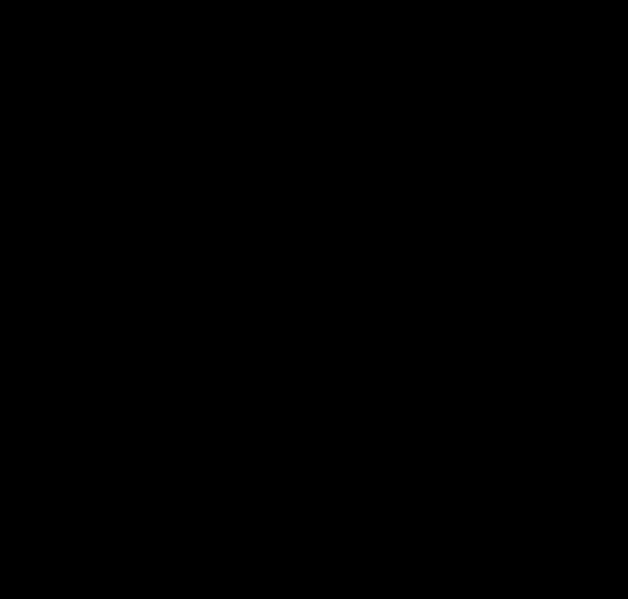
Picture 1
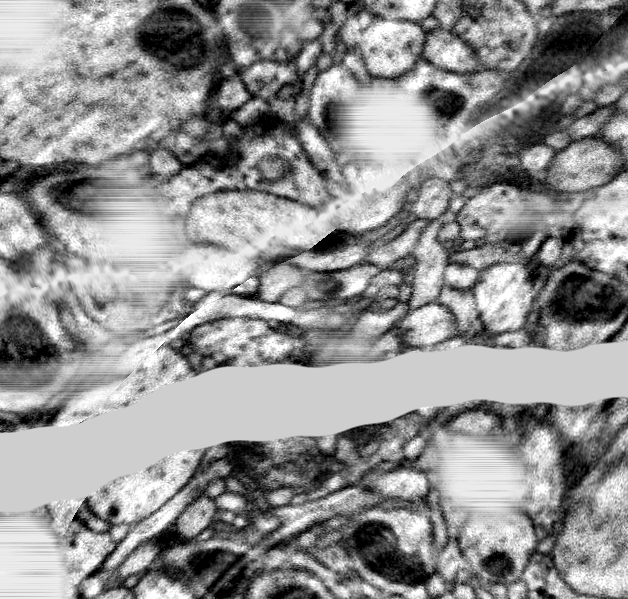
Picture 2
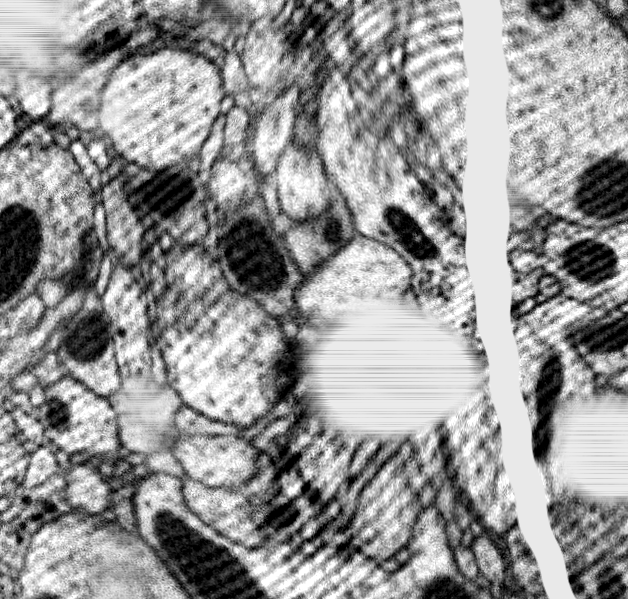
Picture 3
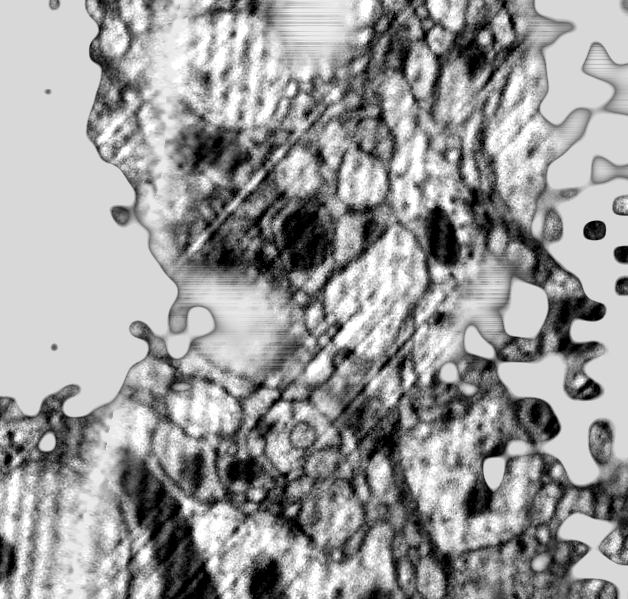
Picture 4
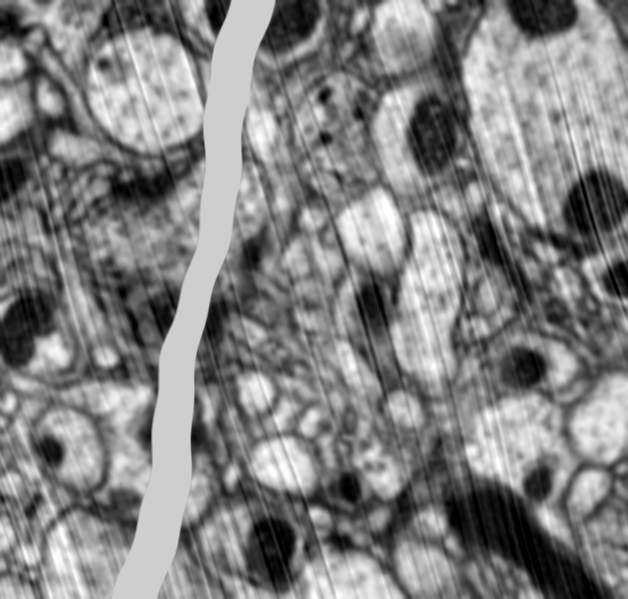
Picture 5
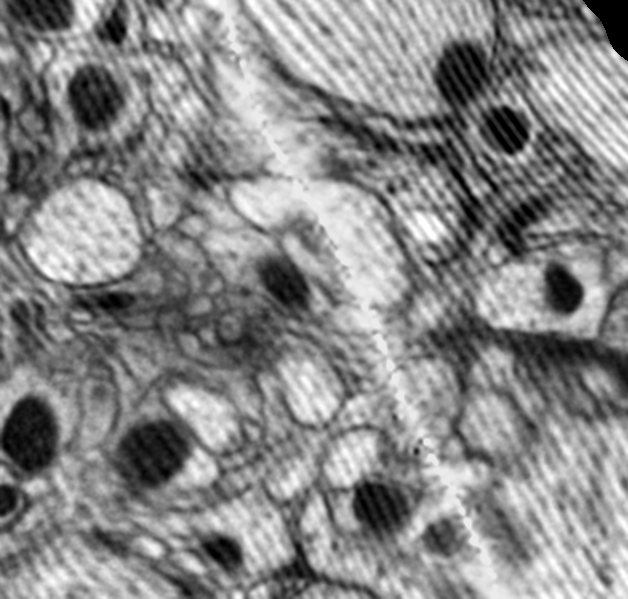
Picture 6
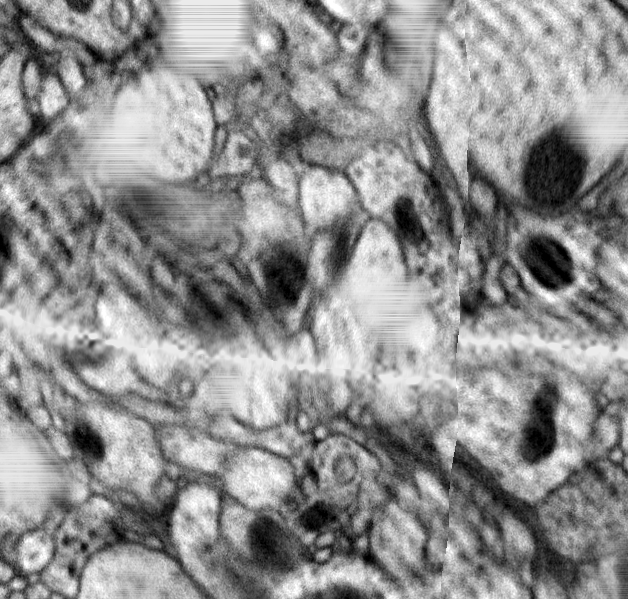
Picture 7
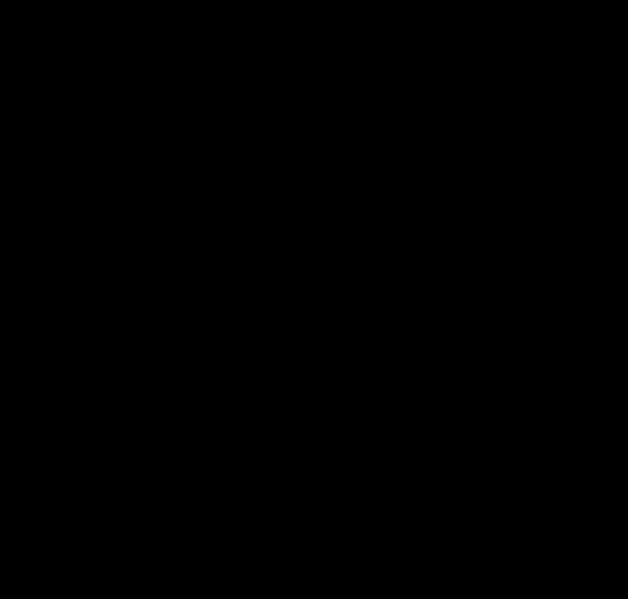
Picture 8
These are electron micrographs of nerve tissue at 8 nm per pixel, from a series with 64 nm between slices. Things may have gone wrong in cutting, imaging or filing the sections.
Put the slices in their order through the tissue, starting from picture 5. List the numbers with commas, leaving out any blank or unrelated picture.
5, 2, 6, 7, 4, 3

